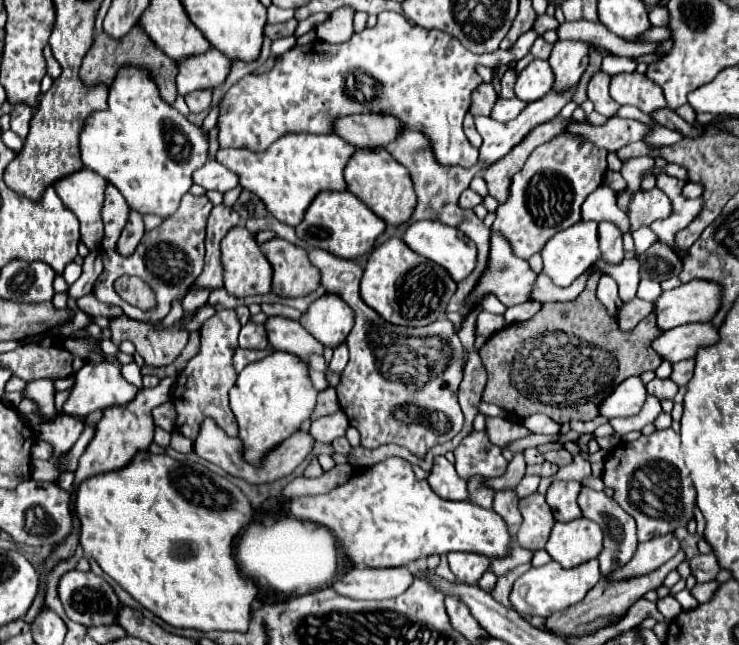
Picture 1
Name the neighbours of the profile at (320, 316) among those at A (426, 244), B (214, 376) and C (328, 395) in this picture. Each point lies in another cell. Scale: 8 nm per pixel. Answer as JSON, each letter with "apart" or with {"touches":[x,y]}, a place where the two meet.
{"A":"apart","B":"apart","C":"apart"}

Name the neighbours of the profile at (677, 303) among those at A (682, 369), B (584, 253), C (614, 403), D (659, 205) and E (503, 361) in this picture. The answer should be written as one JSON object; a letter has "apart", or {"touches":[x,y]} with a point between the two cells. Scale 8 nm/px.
{"A":"apart","B":"apart","C":"apart","D":"apart","E":{"touches":[657,323]}}

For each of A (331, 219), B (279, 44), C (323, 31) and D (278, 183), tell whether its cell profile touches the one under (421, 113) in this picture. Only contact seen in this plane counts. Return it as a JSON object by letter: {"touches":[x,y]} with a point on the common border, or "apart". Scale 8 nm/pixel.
{"A":"apart","B":{"touches":[287,49]},"C":{"touches":[334,43]},"D":{"touches":[275,141]}}

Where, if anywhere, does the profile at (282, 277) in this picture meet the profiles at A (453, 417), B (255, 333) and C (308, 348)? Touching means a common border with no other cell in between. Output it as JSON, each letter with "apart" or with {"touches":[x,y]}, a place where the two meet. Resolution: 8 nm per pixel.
{"A":{"touches":[314,265]},"B":"apart","C":"apart"}

